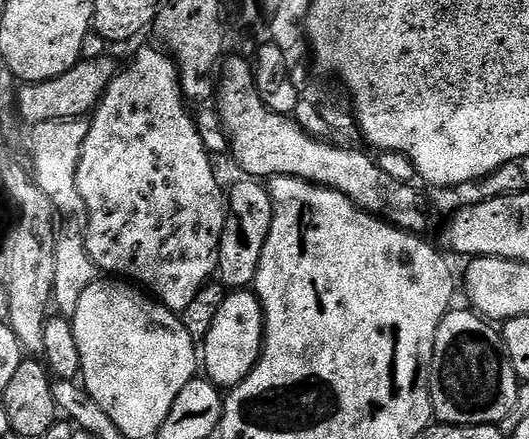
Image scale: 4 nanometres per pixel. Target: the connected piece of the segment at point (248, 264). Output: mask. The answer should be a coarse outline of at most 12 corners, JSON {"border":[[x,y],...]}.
{"border":[[241,179],[225,197],[215,277],[248,288],[272,225],[271,194]]}

